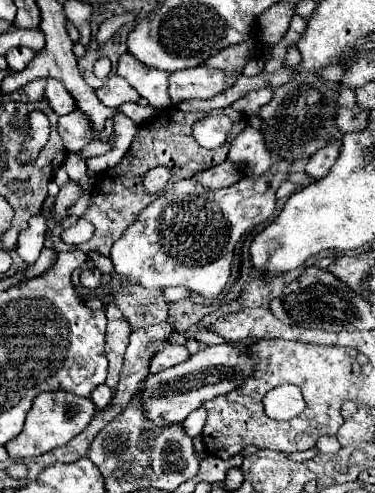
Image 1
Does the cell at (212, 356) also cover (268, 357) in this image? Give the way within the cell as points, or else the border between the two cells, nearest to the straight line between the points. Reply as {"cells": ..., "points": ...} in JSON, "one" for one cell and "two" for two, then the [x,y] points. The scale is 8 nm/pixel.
{"cells":"two","points":[[203,406],[205,401],[210,401],[217,397],[217,395],[230,393],[256,372],[257,360],[248,354],[247,349]]}

